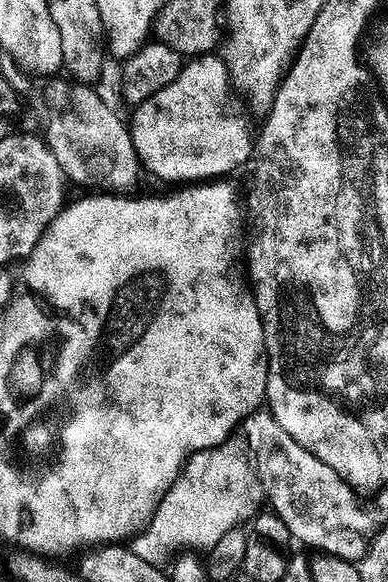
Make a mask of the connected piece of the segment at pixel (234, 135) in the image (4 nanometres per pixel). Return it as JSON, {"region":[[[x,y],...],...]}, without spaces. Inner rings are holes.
{"region":[[[210,53],[208,55],[199,55],[190,58],[188,62],[182,66],[179,77],[175,77],[175,81],[171,81],[171,85],[167,85],[164,89],[159,89],[159,93],[155,93],[155,97],[147,97],[147,101],[136,104],[133,115],[133,123],[131,119],[131,130],[133,132],[133,144],[135,145],[135,153],[140,160],[142,168],[146,172],[148,170],[157,179],[166,179],[169,183],[177,183],[176,185],[189,185],[194,181],[213,181],[216,175],[227,175],[229,177],[232,171],[237,171],[241,166],[248,164],[253,158],[253,148],[255,146],[255,131],[249,128],[249,119],[245,116],[245,111],[241,108],[241,103],[237,99],[233,99],[235,86],[233,78],[229,75],[229,70],[225,64],[224,58],[220,54]]]}

